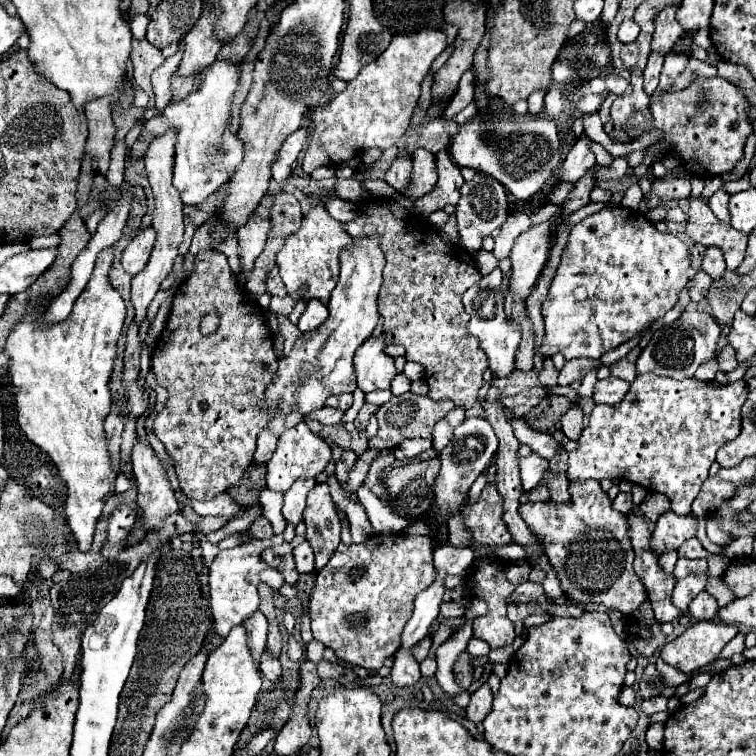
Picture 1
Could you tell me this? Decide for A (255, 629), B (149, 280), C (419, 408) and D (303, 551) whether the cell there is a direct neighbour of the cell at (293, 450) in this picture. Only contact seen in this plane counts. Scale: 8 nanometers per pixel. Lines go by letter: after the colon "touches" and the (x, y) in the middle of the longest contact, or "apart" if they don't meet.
A: apart
B: apart
C: apart
D: apart

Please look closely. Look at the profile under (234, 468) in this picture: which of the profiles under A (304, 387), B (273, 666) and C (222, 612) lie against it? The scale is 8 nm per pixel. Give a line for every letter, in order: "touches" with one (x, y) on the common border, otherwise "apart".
A: touches (265, 391)
B: apart
C: apart

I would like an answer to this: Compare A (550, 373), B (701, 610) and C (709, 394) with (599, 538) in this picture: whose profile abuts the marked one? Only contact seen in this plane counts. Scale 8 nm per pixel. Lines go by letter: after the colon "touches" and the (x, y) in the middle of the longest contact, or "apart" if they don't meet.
A: apart
B: apart
C: touches (585, 481)

